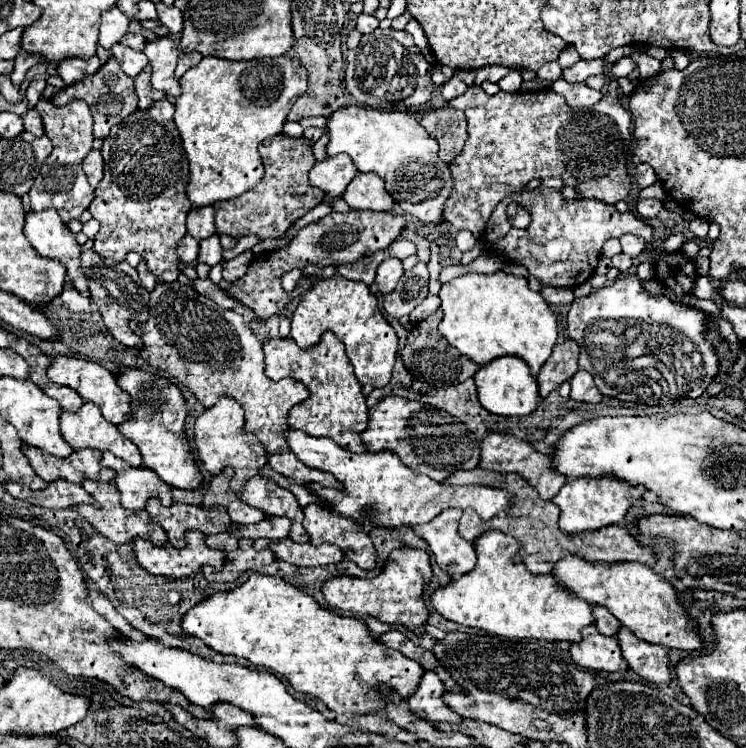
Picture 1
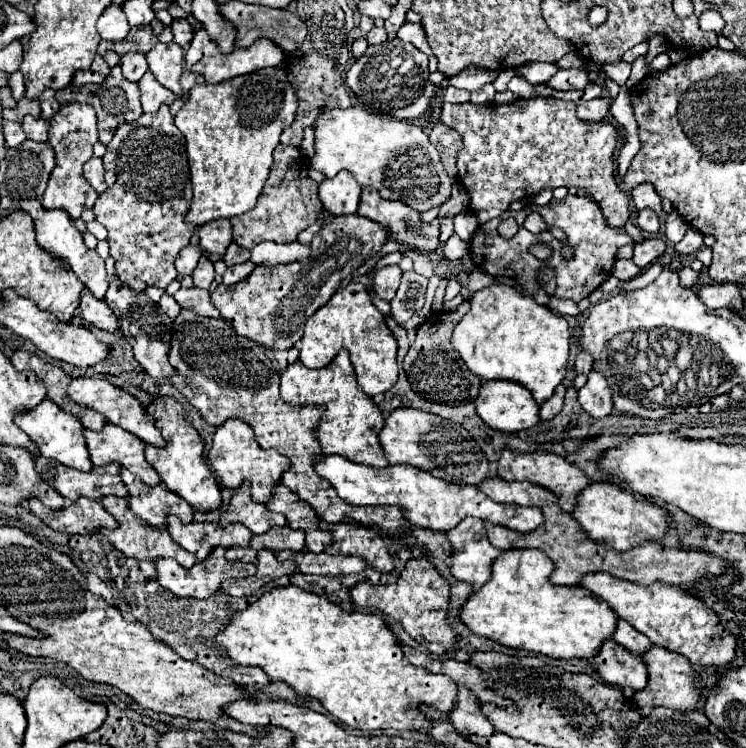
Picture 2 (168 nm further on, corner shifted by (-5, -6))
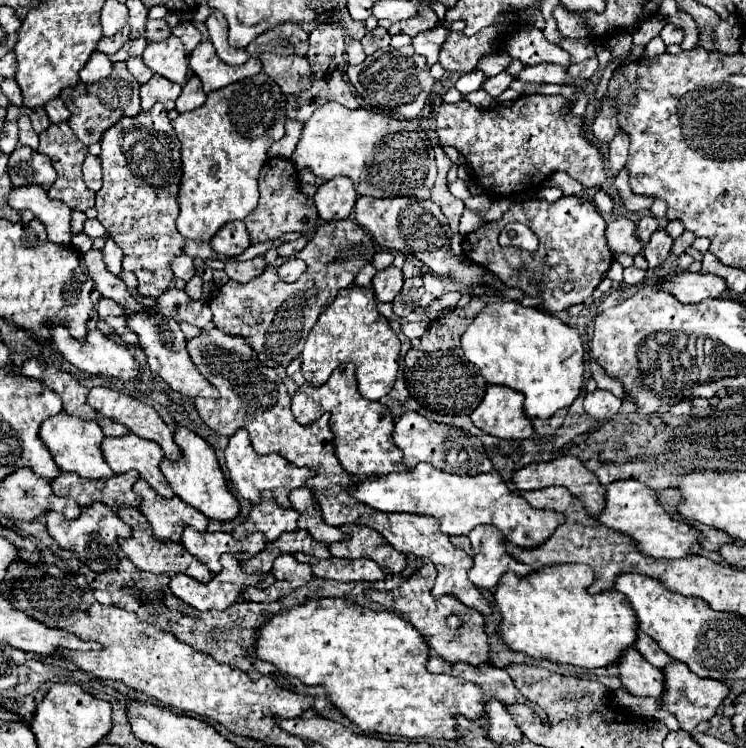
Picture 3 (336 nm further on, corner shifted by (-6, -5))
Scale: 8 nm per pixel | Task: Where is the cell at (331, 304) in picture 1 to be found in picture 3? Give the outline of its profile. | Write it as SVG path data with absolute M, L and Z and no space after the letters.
M353 286L341 290L309 332L301 352L301 362L301 372L311 386L325 384L339 364L353 362L357 386L363 398L381 400L391 392L399 370L399 338L391 330L389 320L377 312L377 298L371 288Z

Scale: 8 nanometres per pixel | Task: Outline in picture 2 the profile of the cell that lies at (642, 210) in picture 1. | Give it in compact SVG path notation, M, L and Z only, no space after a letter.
M642 209L640 213L638 213L638 219L636 219L636 223L638 223L638 227L642 229L642 231L648 231L648 233L656 233L658 231L658 215L652 211L652 209Z

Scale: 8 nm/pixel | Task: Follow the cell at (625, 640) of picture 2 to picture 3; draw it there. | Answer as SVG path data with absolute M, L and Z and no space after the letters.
M639 632L639 636L637 636L637 642L635 642L635 648L643 654L643 658L649 662L649 664L653 664L655 668L667 668L671 662L673 662L673 658L671 656L667 656L661 648L659 648L659 644L653 640L653 638L649 638L647 634L641 634Z

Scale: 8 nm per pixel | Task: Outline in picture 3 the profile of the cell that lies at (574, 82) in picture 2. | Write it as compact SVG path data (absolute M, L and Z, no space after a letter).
M537 64L537 66L525 66L525 70L521 70L517 80L537 82L537 84L565 84L569 80L569 76L563 66Z

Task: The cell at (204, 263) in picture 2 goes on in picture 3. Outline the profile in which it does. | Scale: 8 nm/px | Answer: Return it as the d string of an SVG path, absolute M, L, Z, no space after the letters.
M199 276L191 278L191 280L185 284L183 292L185 292L191 300L201 300L201 298L203 298L203 280L201 280Z

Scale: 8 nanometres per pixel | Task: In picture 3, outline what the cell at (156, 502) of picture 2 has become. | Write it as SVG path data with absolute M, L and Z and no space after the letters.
M139 480L133 486L133 492L141 496L143 502L141 502L139 510L149 520L153 534L161 540L181 542L181 534L183 534L185 526L191 526L199 532L205 532L209 526L209 520L199 510L185 504L177 496L171 500L159 496L145 480Z

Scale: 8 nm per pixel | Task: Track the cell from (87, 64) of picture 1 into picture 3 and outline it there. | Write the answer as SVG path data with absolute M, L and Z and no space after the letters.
M93 52L89 62L85 64L85 68L81 70L81 82L85 84L93 84L97 80L103 80L109 76L111 72L111 60L107 54L101 54L101 52Z

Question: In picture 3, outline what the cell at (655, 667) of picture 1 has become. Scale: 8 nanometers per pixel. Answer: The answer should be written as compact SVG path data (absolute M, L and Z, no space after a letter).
M673 660L673 664L669 668L665 668L663 672L665 672L665 692L661 698L661 708L675 714L681 724L681 730L685 730L685 732L693 732L693 728L697 724L711 720L715 716L717 708L721 706L721 702L729 694L729 686L725 686L717 680L697 676L695 672L691 672L685 664L681 664L677 660Z

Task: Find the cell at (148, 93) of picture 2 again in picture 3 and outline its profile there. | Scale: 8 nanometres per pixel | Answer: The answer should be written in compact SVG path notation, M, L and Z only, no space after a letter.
M153 74L153 78L141 86L141 108L149 110L155 102L161 102L165 110L173 110L179 94L181 94L181 84L173 84L167 78Z

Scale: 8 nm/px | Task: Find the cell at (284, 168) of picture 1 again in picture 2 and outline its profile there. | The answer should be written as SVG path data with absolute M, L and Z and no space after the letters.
M280 143L274 149L272 171L262 189L258 205L252 211L248 211L246 215L230 219L234 241L240 247L252 249L254 245L258 245L262 241L292 243L292 241L296 241L300 231L304 231L308 225L312 225L320 217L322 205L318 199L318 191L316 191L318 183L314 179L310 179L308 167L310 167L310 161L298 147Z

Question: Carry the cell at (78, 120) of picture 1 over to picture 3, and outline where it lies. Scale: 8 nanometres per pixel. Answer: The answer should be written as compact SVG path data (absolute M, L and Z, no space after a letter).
M61 122L61 124L51 124L49 130L41 132L39 134L39 148L37 148L41 154L49 156L55 170L57 170L57 180L53 182L53 186L49 188L49 198L53 200L61 200L65 202L71 210L79 210L79 212L85 212L87 208L91 208L95 204L95 192L91 192L83 178L81 178L81 164L87 156L87 146L71 132L69 124L67 122Z

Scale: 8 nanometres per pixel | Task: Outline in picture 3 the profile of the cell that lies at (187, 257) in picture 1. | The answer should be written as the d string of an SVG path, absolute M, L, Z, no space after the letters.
M181 254L171 262L171 270L175 274L175 278L181 278L183 282L189 282L195 276L195 266L193 266L193 258Z

